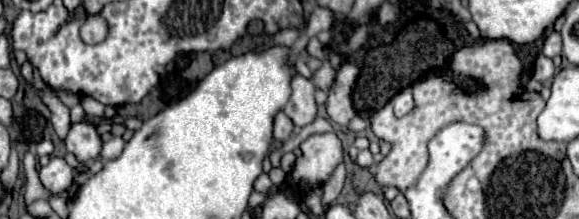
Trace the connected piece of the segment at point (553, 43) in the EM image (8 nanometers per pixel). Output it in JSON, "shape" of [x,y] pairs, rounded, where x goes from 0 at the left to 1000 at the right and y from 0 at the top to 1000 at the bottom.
{"shape":[[[952,142],[945,169],[941,169],[941,205],[938,205],[938,251],[945,260],[959,260],[969,242],[969,160],[965,142]]]}

